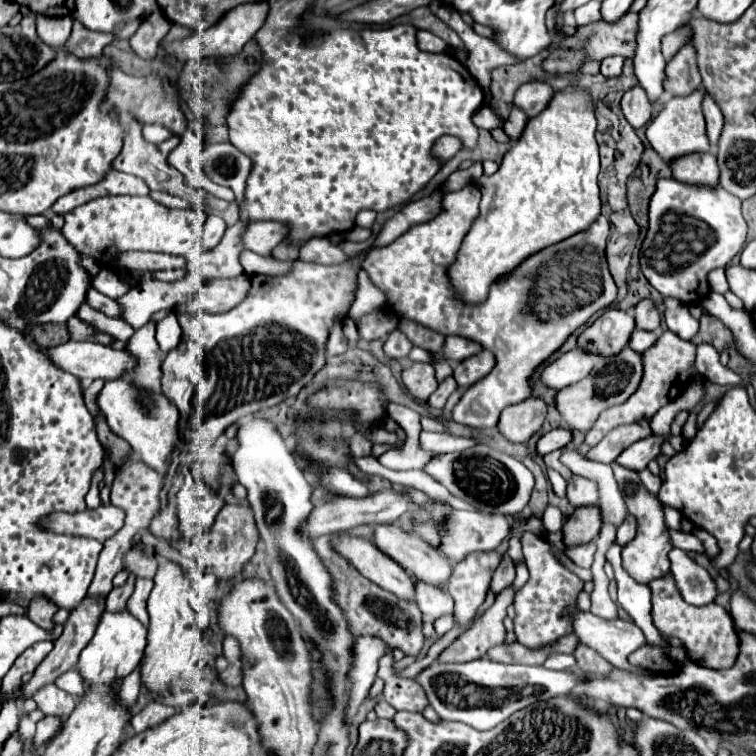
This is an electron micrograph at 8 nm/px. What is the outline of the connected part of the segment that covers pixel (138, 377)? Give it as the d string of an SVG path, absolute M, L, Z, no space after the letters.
M148 321L130 337L126 347L138 359L136 369L128 375L140 389L156 389L160 385L160 357L158 343L154 339L154 329L156 321Z

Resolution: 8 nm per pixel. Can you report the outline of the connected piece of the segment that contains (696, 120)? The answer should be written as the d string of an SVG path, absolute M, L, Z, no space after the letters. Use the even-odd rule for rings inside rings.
M694 89L694 93L686 97L672 97L666 101L666 105L660 109L656 119L650 123L646 129L646 137L650 145L660 153L664 161L672 161L674 157L694 153L694 151L708 151L708 139L706 139L706 129L704 129L704 115L702 115L702 99L704 99L702 89Z

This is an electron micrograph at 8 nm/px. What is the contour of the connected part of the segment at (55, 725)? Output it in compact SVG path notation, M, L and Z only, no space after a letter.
M44 717L38 727L36 727L36 735L34 735L34 745L40 747L46 741L50 741L60 729L60 719L58 717Z

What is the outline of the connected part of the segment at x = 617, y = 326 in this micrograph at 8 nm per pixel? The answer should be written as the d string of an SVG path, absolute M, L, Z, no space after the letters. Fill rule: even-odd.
M610 309L578 335L576 345L586 353L594 353L598 357L610 357L622 351L622 347L630 341L632 331L634 331L634 317L626 315L624 311Z

